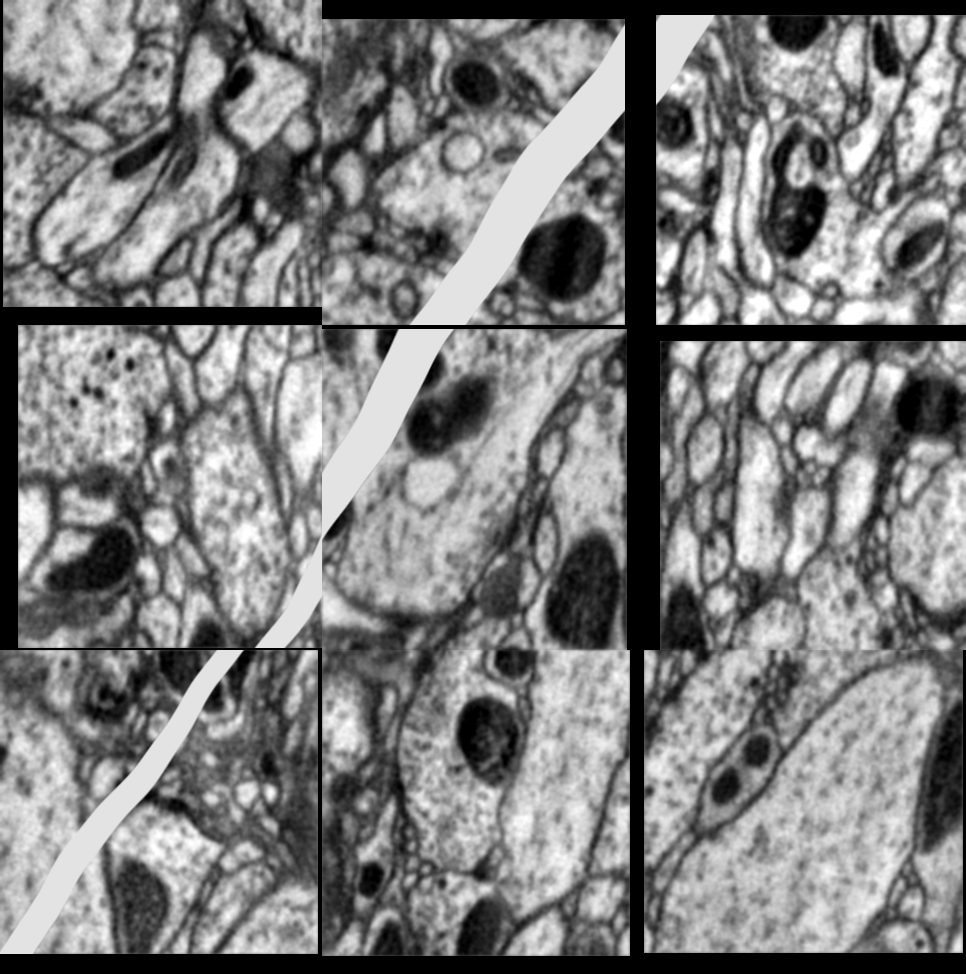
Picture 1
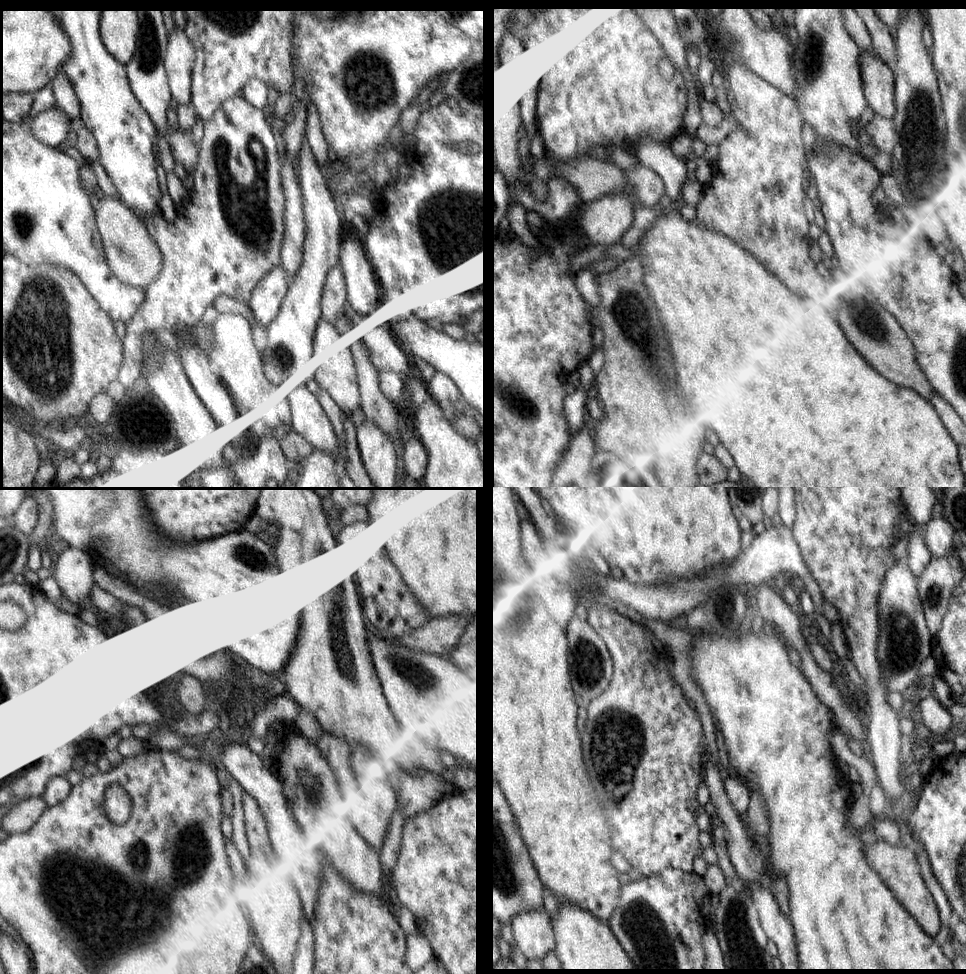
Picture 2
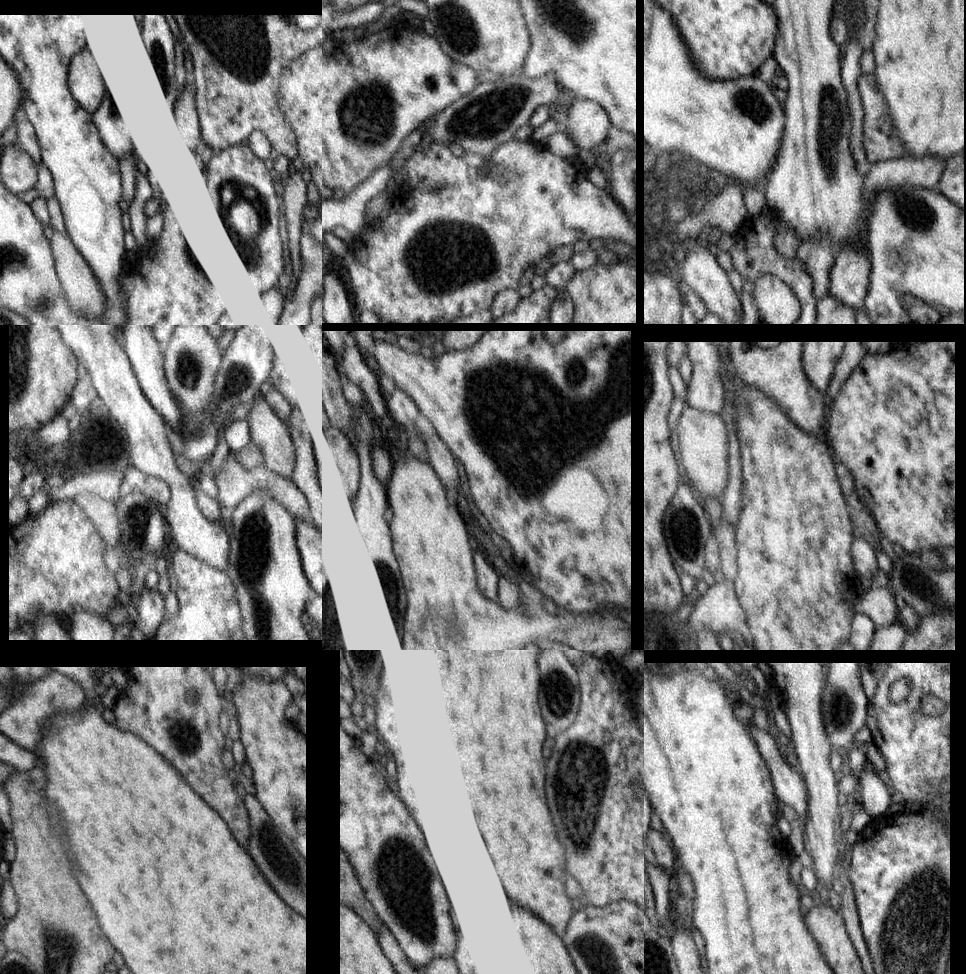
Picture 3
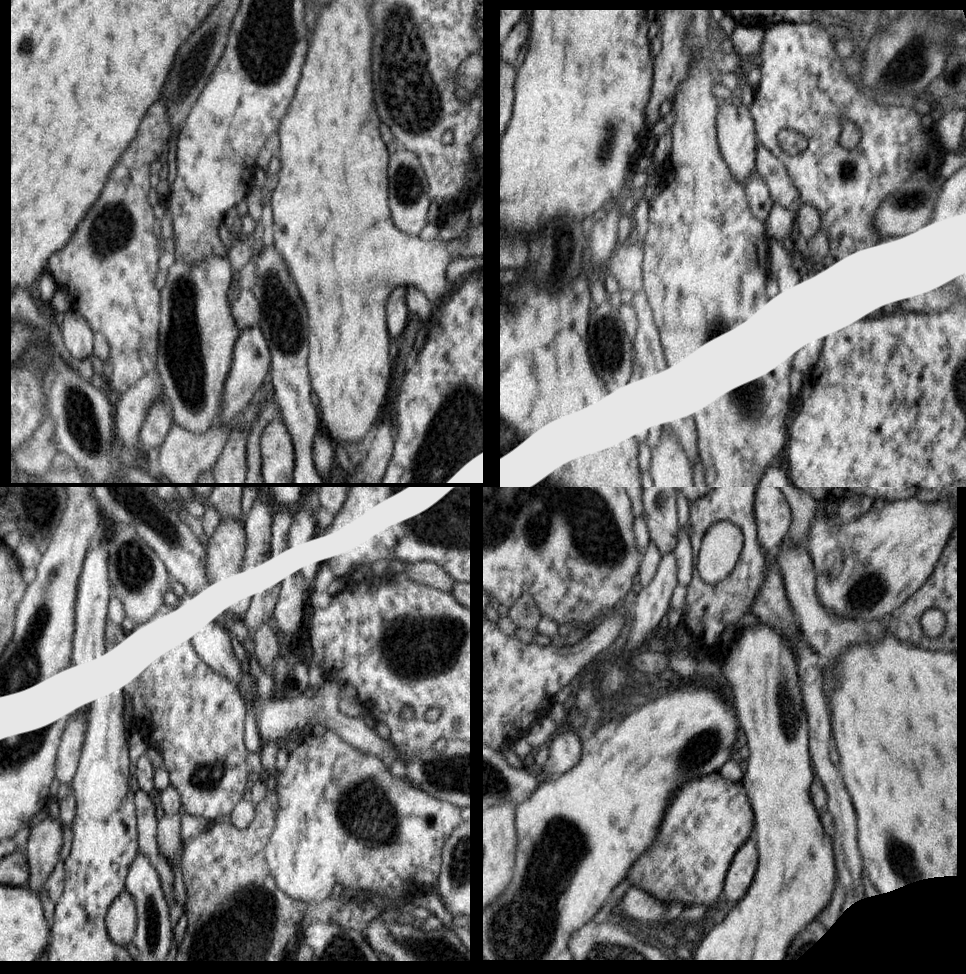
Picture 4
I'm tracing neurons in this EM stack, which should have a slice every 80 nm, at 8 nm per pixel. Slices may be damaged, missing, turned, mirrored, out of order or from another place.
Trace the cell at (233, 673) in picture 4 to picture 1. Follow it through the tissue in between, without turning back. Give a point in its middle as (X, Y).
(794, 300)

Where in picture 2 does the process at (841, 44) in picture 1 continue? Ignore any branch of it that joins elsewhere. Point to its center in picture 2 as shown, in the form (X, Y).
(180, 56)

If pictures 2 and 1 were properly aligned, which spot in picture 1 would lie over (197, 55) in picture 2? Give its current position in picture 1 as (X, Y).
(836, 63)

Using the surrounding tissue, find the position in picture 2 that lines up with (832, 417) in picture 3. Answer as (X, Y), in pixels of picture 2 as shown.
(390, 864)

